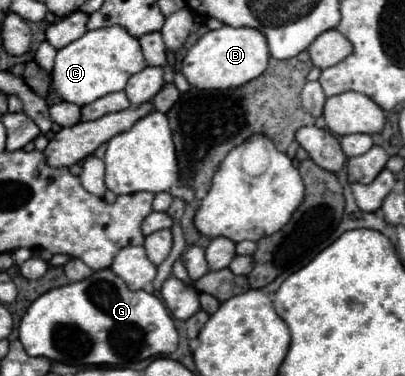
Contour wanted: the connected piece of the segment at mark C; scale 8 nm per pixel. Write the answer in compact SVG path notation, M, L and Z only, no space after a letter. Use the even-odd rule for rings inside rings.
M121 26L89 30L79 40L57 50L55 68L51 72L53 90L61 100L77 106L85 106L105 94L123 90L129 76L137 74L143 68L145 68L145 60L139 40L133 38L127 30L123 30Z

